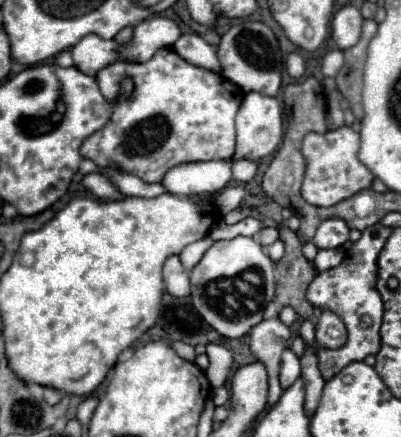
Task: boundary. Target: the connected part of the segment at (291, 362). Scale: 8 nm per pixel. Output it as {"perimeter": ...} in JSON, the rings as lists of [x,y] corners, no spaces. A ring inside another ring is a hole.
{"perimeter":[[[291,348],[283,350],[283,358],[281,358],[281,386],[289,388],[297,378],[301,376],[301,364],[299,358],[295,356],[295,352]]]}

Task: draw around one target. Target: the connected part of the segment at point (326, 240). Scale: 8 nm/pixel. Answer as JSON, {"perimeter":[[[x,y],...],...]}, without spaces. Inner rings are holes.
{"perimeter":[[[329,218],[325,220],[313,238],[313,244],[317,248],[339,248],[349,240],[349,226],[341,218]]]}

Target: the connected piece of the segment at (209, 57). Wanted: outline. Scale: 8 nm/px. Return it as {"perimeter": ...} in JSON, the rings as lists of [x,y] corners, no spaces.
{"perimeter":[[[183,34],[175,44],[173,44],[173,50],[183,58],[187,60],[189,64],[193,66],[199,66],[199,68],[207,68],[207,70],[221,70],[219,66],[219,60],[217,60],[217,54],[215,54],[215,48],[211,44],[207,44],[201,36],[197,34]]]}

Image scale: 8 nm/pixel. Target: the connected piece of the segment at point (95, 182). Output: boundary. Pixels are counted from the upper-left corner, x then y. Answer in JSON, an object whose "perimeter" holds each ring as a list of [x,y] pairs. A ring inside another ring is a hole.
{"perimeter":[[[93,172],[93,174],[87,174],[83,178],[83,186],[93,192],[99,200],[123,200],[125,196],[111,184],[111,180],[99,172]]]}

